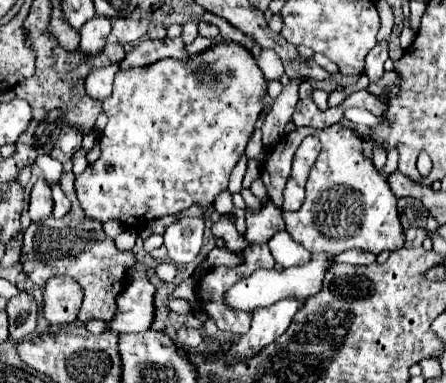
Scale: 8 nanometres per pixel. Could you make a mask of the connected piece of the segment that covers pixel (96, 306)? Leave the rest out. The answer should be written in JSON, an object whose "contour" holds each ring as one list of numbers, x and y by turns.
{"contour":[[62,174,60,188,68,196,68,200,72,200,72,208,60,220,48,218,46,228,40,228,42,226,40,222,32,222,28,226,28,230,24,232,22,258,20,258,24,272,38,286,44,286,44,282,50,276,58,276,58,274,66,274,74,278,84,288,84,304,80,310,80,320,84,324,94,318,110,322,116,314,116,300,118,294,122,294,124,290,126,274,134,264,134,252,116,248,116,242,104,232,102,222,90,220,84,214,76,198,74,174]]}

